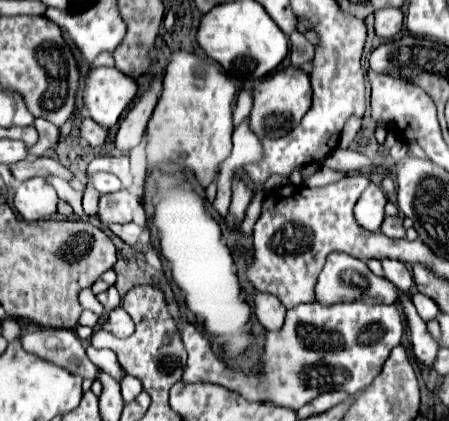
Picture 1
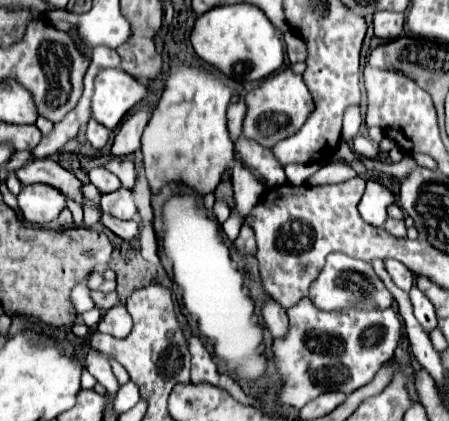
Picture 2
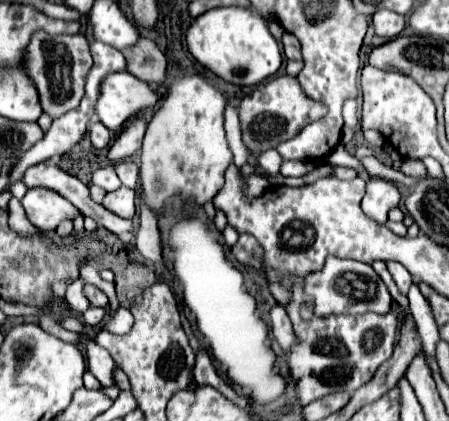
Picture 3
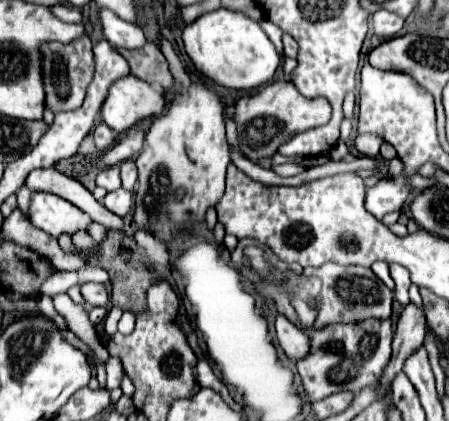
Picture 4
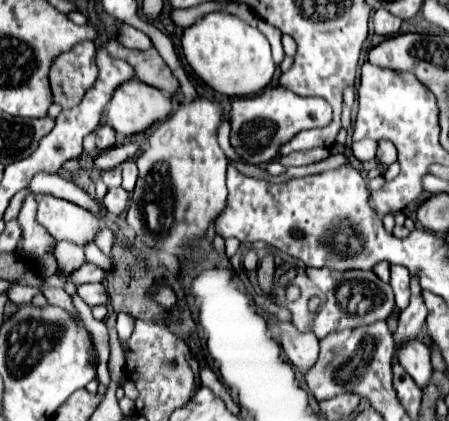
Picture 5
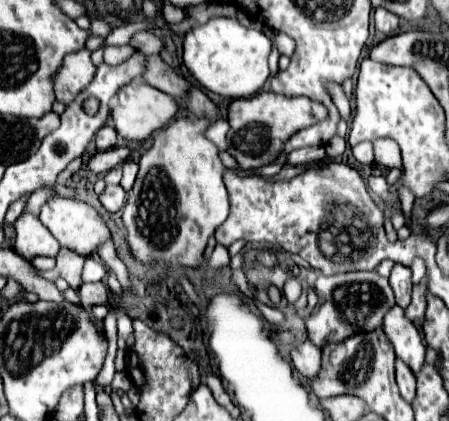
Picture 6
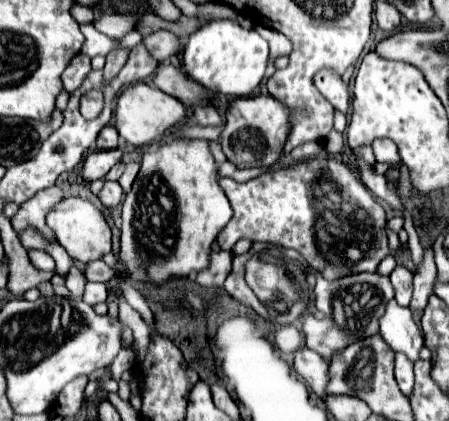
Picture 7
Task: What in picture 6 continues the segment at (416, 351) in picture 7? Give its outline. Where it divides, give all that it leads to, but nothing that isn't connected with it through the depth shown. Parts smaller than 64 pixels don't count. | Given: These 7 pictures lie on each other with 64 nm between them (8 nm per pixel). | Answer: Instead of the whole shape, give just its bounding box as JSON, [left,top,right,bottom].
[384,306,426,376]

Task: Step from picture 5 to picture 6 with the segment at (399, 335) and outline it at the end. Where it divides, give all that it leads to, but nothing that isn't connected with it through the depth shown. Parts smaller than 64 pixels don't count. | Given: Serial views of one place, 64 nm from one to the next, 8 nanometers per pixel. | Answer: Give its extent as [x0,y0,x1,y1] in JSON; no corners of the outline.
[404,280,426,324]

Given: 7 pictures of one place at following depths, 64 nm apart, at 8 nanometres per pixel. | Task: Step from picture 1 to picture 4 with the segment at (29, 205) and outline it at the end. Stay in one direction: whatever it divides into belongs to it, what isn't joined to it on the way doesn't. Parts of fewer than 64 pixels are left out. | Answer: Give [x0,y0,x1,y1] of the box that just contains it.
[28,192,92,236]

